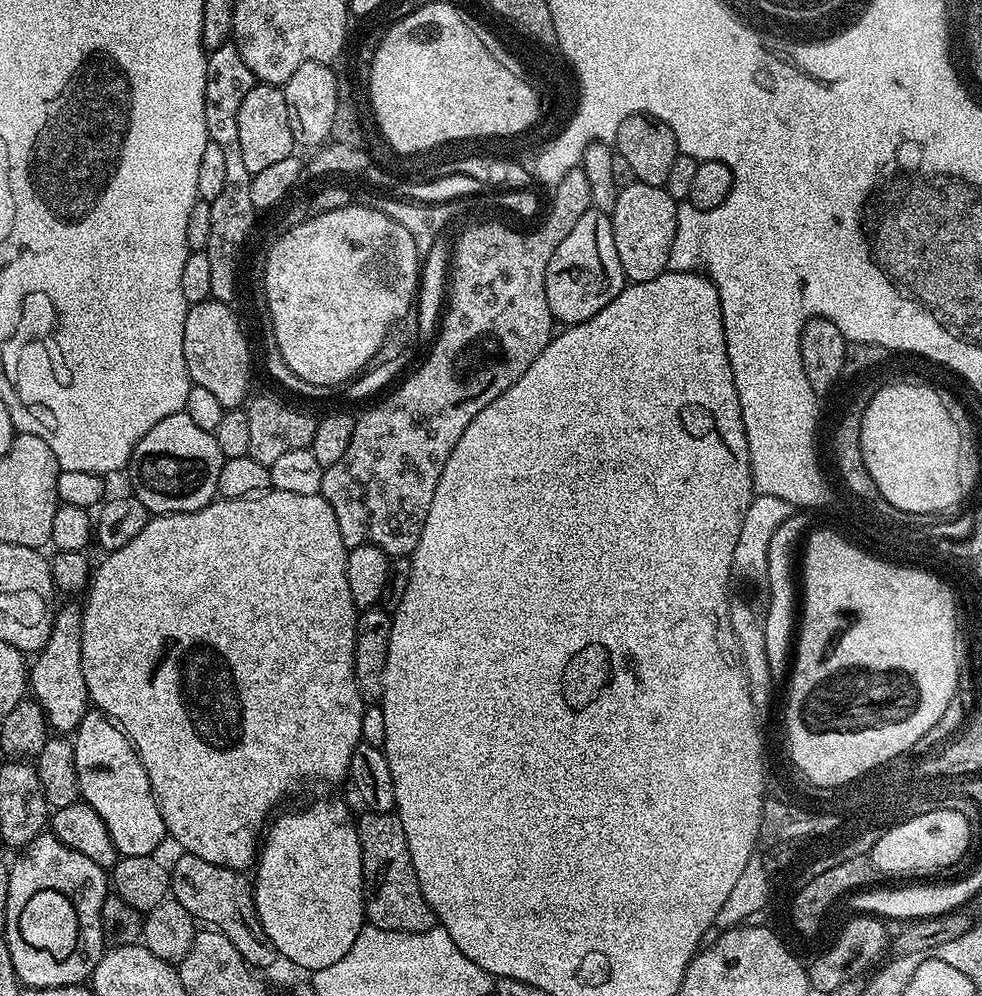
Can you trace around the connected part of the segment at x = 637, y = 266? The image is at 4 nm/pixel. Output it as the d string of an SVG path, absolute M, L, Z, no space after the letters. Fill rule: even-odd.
M637 182L619 189L617 204L613 206L610 219L618 262L631 283L650 282L668 268L670 250L676 237L677 211L677 200L664 187Z

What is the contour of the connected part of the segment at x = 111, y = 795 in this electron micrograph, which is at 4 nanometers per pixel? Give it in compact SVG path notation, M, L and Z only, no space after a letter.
M89 710L75 730L72 749L83 803L89 804L98 818L106 822L117 853L120 856L152 856L155 848L166 840L164 819L140 756L124 729L103 712Z

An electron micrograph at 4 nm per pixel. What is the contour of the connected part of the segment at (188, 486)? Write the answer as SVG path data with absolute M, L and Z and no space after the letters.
M185 412L170 414L170 418L162 418L158 426L154 426L138 442L132 452L130 469L132 468L132 488L137 500L148 508L152 514L171 514L173 512L196 512L217 499L218 474L222 470L225 459L218 450L215 435L201 430Z

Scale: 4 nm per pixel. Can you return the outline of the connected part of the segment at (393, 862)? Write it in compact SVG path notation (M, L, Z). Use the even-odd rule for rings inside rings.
M365 811L364 817L359 817L360 845L364 855L364 879L366 881L366 899L364 914L367 923L374 928L387 932L425 932L436 923L437 918L431 906L420 889L418 878L414 874L414 866L410 858L410 846L406 842L406 830L402 830L400 817L392 812Z

